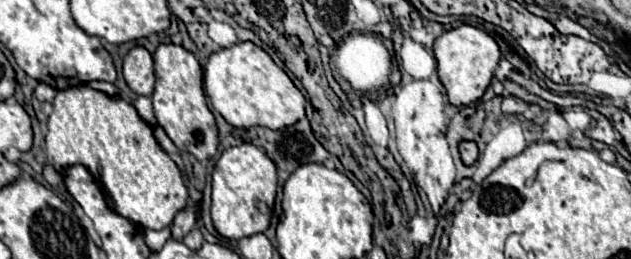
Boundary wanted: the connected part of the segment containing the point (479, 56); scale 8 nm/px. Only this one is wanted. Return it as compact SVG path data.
M461 25L461 27L441 33L435 39L433 51L435 51L435 59L437 59L437 75L443 83L443 87L447 89L449 103L455 107L473 105L475 101L479 101L483 97L483 93L489 87L493 73L499 65L499 59L501 59L501 51L499 51L499 45L495 43L495 39L491 35L487 35L485 31L471 27L471 25Z

